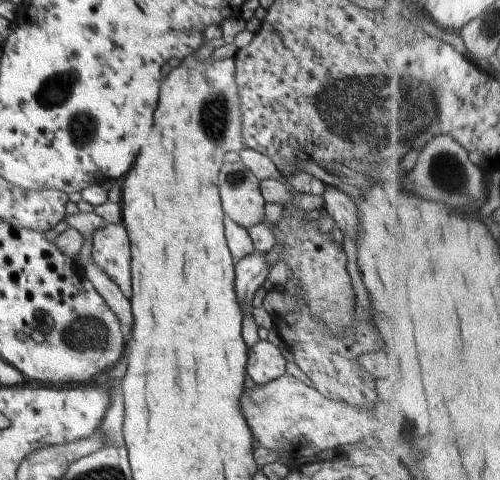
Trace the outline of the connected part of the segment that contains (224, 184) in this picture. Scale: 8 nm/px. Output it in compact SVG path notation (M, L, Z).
M241 161L238 163L224 163L219 169L219 194L221 203L223 203L224 214L245 229L263 223L266 202L260 191L260 181Z

